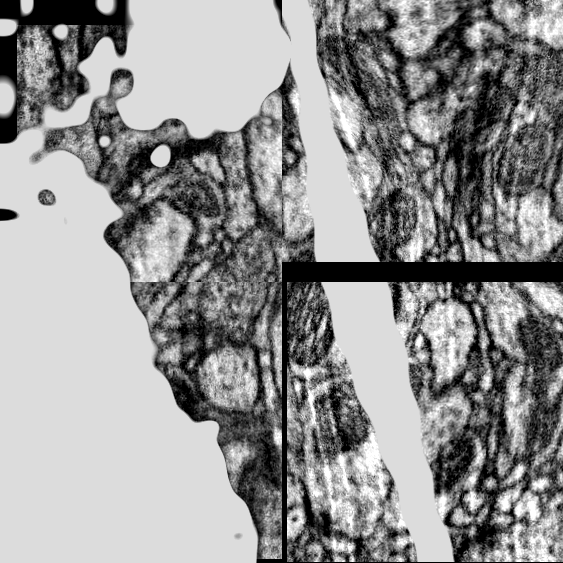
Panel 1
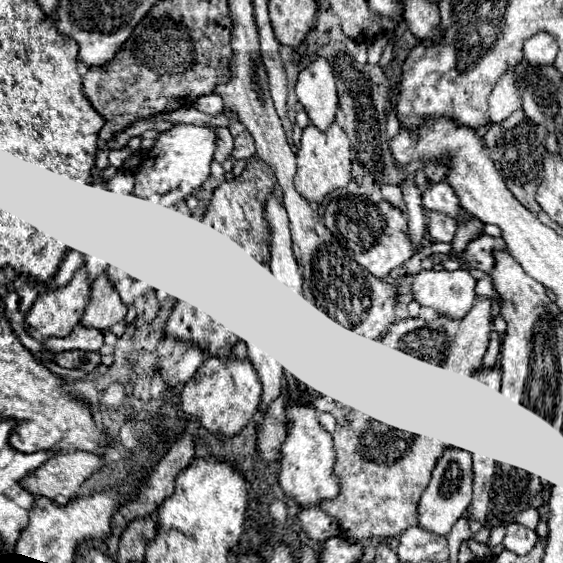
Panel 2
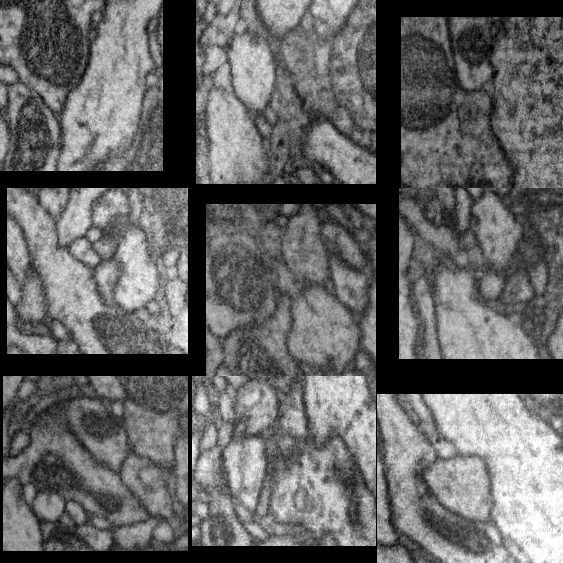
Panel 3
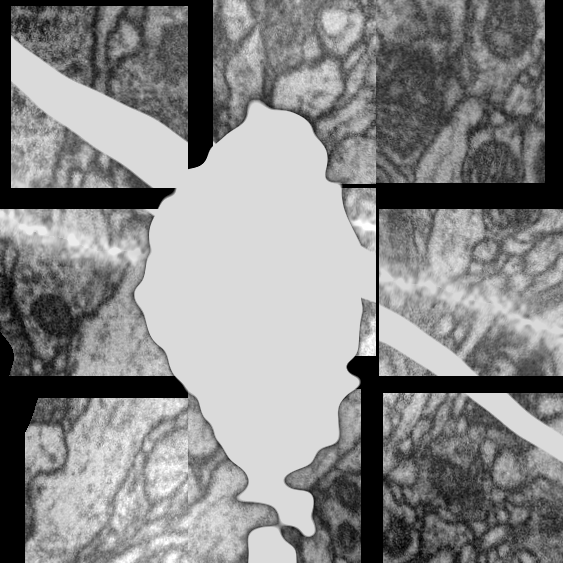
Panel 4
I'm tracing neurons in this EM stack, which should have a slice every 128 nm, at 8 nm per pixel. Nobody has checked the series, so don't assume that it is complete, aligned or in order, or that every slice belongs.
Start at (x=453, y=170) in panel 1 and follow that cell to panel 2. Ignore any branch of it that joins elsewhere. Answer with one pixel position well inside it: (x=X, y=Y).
(x=439, y=199)

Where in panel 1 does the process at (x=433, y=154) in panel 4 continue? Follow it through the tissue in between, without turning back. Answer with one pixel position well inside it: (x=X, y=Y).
(x=449, y=324)

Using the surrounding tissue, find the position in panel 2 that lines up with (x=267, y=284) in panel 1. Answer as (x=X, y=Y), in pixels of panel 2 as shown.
(x=274, y=237)

